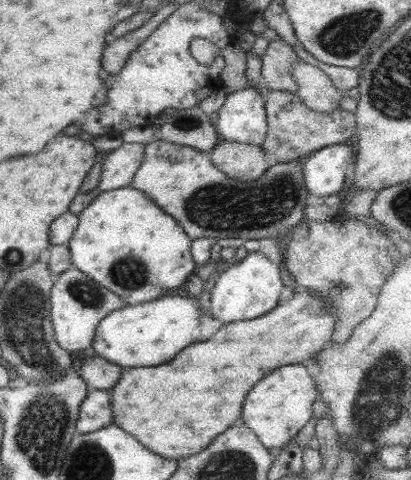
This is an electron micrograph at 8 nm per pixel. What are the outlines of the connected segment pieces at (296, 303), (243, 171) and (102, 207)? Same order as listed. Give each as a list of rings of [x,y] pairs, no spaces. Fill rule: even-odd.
[[[294,292],[292,298],[278,303],[265,315],[250,320],[223,323],[211,339],[186,346],[174,356],[170,364],[125,367],[114,388],[109,390],[113,424],[118,424],[118,428],[132,434],[154,454],[167,459],[177,460],[202,452],[217,435],[240,422],[246,394],[260,379],[286,364],[302,364],[314,360],[314,357],[328,346],[336,318],[328,314],[326,304],[316,296],[318,294],[312,292]]]
[[[221,140],[209,153],[212,164],[238,181],[254,181],[270,168],[271,160],[261,146]]]
[[[131,186],[115,188],[113,191],[101,191],[97,193],[97,196],[90,204],[79,213],[79,224],[75,229],[74,236],[69,241],[69,251],[71,254],[71,262],[74,268],[81,271],[85,276],[88,276],[91,280],[102,286],[108,288],[108,290],[122,296],[129,304],[140,304],[152,299],[157,299],[159,296],[168,295],[176,291],[180,291],[187,280],[195,273],[196,264],[192,259],[190,252],[191,239],[183,232],[183,229],[178,225],[178,222],[173,217],[168,216],[166,212],[163,212],[154,201],[150,200],[144,195],[144,192],[140,192],[136,188]]]

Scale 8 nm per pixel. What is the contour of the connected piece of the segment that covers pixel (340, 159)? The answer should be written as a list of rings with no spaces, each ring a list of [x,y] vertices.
[[[330,144],[312,151],[303,159],[304,182],[310,196],[336,195],[344,184],[346,168],[356,162],[355,147]]]

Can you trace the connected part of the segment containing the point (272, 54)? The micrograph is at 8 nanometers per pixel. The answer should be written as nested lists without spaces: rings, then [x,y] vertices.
[[[280,38],[271,40],[262,58],[262,84],[267,90],[295,93],[296,80],[292,78],[292,63],[298,61],[296,52]]]

